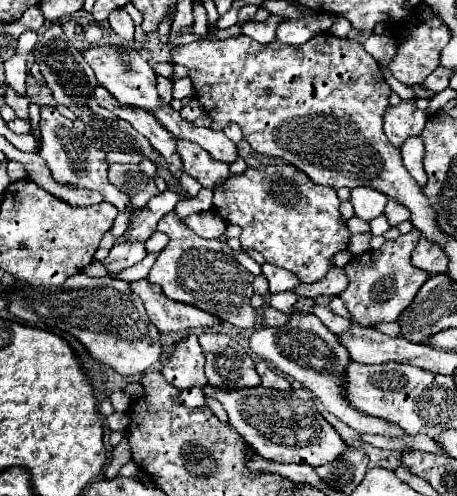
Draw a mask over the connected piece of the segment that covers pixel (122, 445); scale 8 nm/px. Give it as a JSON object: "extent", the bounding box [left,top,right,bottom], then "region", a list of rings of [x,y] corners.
{"extent":[106,434,130,478],"region":[[[125,434],[124,439],[114,448],[112,452],[112,460],[106,468],[106,478],[116,478],[120,468],[130,460],[130,446],[128,444],[128,434]]]}

